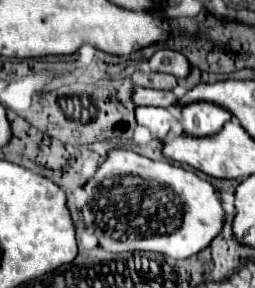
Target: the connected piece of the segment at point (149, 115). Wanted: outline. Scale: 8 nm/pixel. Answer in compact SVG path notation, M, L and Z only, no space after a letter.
M138 106L136 108L136 120L138 120L138 124L150 128L156 138L164 138L170 132L174 116L166 108Z

